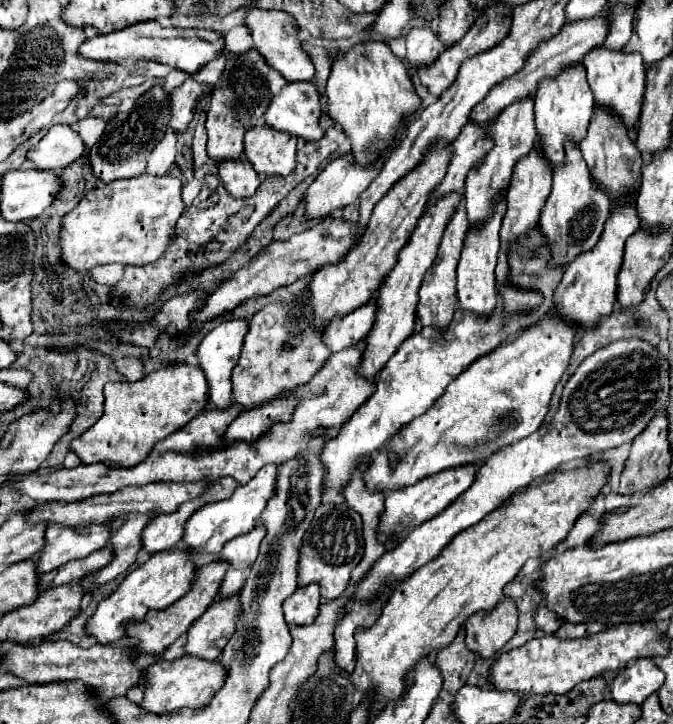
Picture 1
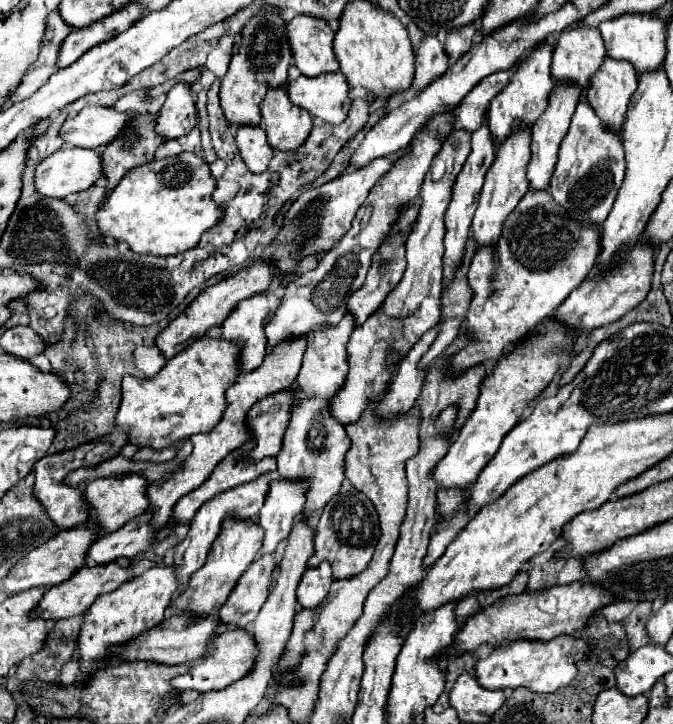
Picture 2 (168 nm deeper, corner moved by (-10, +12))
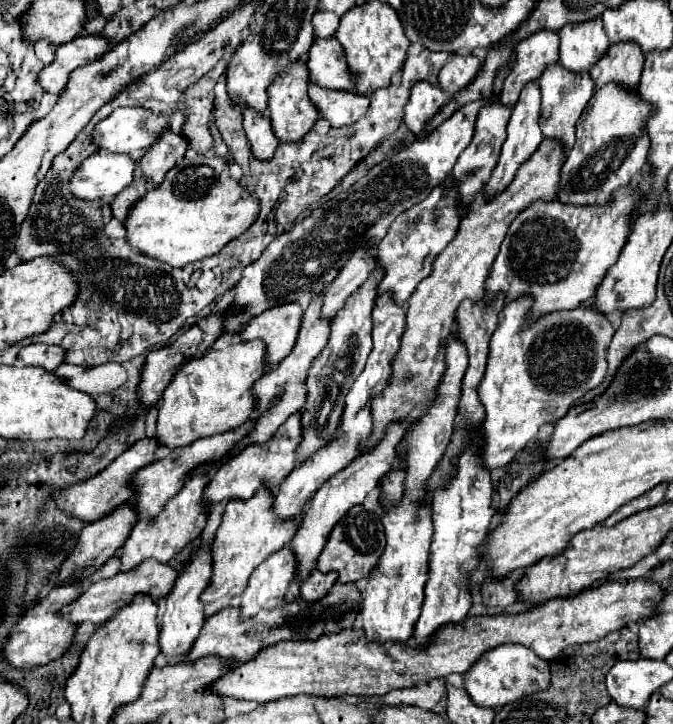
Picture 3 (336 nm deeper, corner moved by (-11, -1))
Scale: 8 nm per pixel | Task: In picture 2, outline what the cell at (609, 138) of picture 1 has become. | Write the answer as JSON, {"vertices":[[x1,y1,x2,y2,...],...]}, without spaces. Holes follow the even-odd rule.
{"vertices":[[606,58,600,72,596,72,590,80,586,102,594,108,602,124,614,134,622,132,626,110,632,94,636,92,636,84,638,76,632,64,612,58]]}

